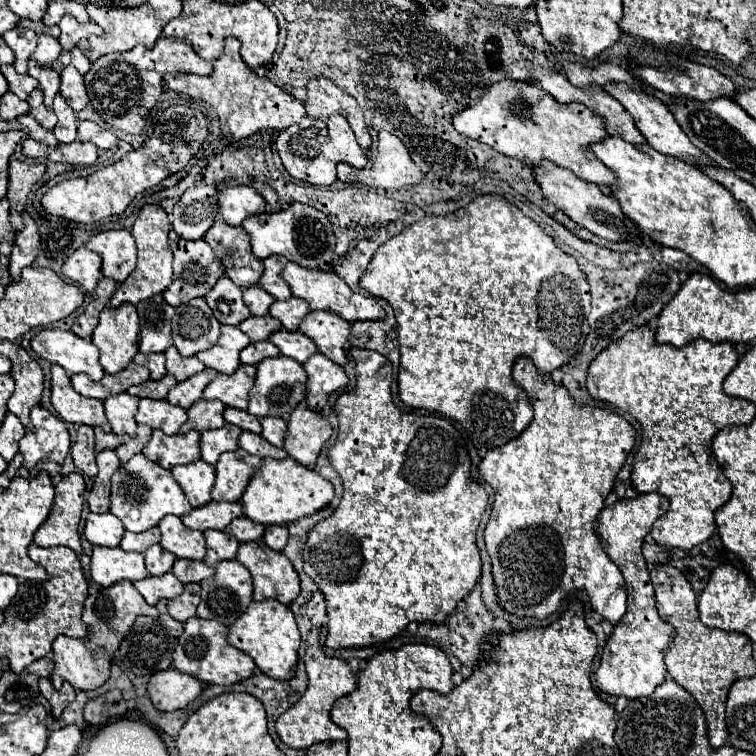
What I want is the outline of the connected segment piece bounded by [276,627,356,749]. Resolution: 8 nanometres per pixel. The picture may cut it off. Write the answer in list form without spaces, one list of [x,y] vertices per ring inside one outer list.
[[[314,627],[308,633],[308,641],[306,641],[308,649],[304,655],[304,663],[306,663],[306,673],[308,673],[308,689],[304,691],[300,701],[294,707],[290,707],[290,711],[282,713],[276,719],[278,737],[292,749],[308,749],[314,743],[346,739],[346,731],[330,721],[330,709],[332,709],[336,699],[340,699],[346,693],[352,693],[356,689],[356,679],[354,679],[354,675],[352,675],[352,671],[344,659],[328,657],[324,653],[324,649],[318,641],[320,639],[318,633],[320,631]]]

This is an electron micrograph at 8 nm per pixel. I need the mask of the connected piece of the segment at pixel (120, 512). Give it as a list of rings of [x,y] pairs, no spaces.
[[[142,453],[134,455],[130,461],[126,461],[120,469],[112,475],[112,493],[110,493],[110,513],[114,513],[128,531],[140,533],[160,523],[166,515],[186,515],[192,507],[186,503],[186,495],[182,495],[182,489],[174,483],[174,477],[168,469],[160,467],[158,463],[146,459]]]

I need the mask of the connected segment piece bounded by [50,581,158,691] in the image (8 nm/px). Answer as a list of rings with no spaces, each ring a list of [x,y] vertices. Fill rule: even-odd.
[[[118,581],[112,587],[90,593],[84,603],[84,623],[88,625],[88,637],[72,639],[66,635],[58,635],[56,641],[52,643],[54,671],[50,675],[50,681],[54,683],[54,687],[56,689],[62,687],[64,681],[68,681],[74,689],[80,689],[80,691],[88,691],[88,689],[96,689],[104,685],[110,675],[112,655],[120,647],[124,635],[130,631],[138,615],[156,617],[158,609],[148,605],[142,599],[142,595],[138,595],[138,591],[134,589],[130,581]]]

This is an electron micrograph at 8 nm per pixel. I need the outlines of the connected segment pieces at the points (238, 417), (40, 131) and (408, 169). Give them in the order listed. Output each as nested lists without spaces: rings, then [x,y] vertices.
[[[226,407],[224,411],[224,419],[226,423],[232,423],[244,431],[252,431],[252,433],[260,433],[260,419],[250,415],[248,411],[242,411],[242,409],[234,409],[234,407]]]
[[[22,115],[22,117],[18,117],[18,121],[26,129],[28,137],[32,137],[32,139],[36,139],[40,143],[46,143],[50,147],[56,147],[58,145],[56,139],[54,139],[54,135],[52,135],[52,131],[46,131],[44,127],[40,127],[40,123],[32,115]]]
[[[380,131],[376,157],[372,165],[362,171],[356,171],[356,179],[370,187],[402,189],[406,185],[420,183],[424,175],[412,161],[406,145],[400,139],[390,135],[388,131]]]

